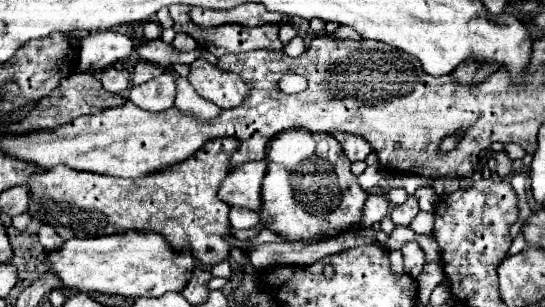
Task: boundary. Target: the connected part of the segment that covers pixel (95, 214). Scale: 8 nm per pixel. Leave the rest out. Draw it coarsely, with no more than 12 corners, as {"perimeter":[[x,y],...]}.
{"perimeter":[[236,138],[156,176],[32,174],[28,212],[62,240],[152,230],[210,268]]}

